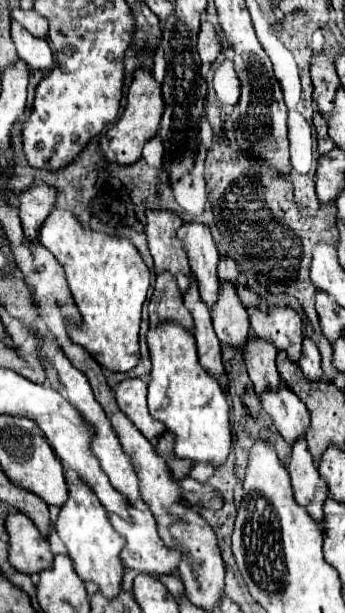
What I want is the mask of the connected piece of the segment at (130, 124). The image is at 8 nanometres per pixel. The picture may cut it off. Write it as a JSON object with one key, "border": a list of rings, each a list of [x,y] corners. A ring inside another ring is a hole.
{"border":[[[138,68],[128,88],[128,102],[124,106],[122,116],[114,122],[114,126],[106,132],[106,136],[98,140],[98,150],[102,152],[104,160],[108,164],[132,166],[142,156],[142,146],[158,132],[162,112],[164,112],[164,100],[160,94],[160,84],[152,78],[150,72]]]}

